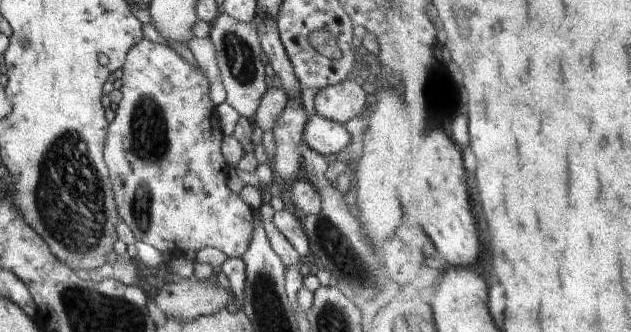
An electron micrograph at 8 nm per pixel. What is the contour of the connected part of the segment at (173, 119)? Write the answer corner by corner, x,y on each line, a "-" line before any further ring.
143,39
126,53
121,79
120,92
122,93
122,98
118,105
114,107
116,115
109,124
104,143
104,160
110,173
110,182
112,183
114,200
116,201
116,208
120,218
129,226
136,241
143,241
143,243
155,247
161,253
169,253
175,257
183,255
187,249
193,249
197,253
203,248
215,248
225,253
228,258
241,258
249,249
253,235
253,209
243,202
239,194
231,192
227,186
227,178
231,170
223,157
222,139
224,135
221,131
217,109
215,109
210,100
210,85
206,75
200,68
197,70
194,66
191,66
185,58
171,49
171,47

